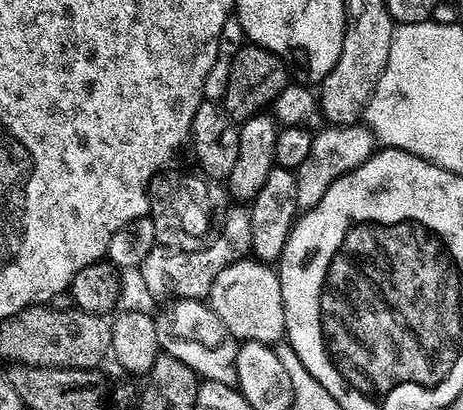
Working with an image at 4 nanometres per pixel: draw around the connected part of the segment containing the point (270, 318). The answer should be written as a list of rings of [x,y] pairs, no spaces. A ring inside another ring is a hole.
[[[247,257],[236,261],[232,265],[228,265],[228,269],[224,269],[220,273],[220,277],[216,277],[216,281],[212,281],[212,289],[208,296],[208,302],[210,308],[216,313],[216,317],[220,317],[220,321],[224,321],[228,333],[232,333],[234,338],[242,343],[274,345],[286,334],[284,301],[280,293],[278,272],[273,266],[259,263],[258,260],[253,257]]]

